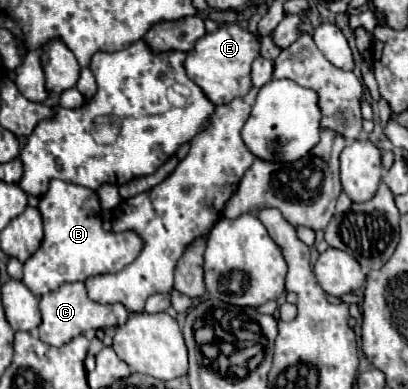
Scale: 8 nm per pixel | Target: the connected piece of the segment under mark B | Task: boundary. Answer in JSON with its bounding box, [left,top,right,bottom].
[23,180,143,296]

